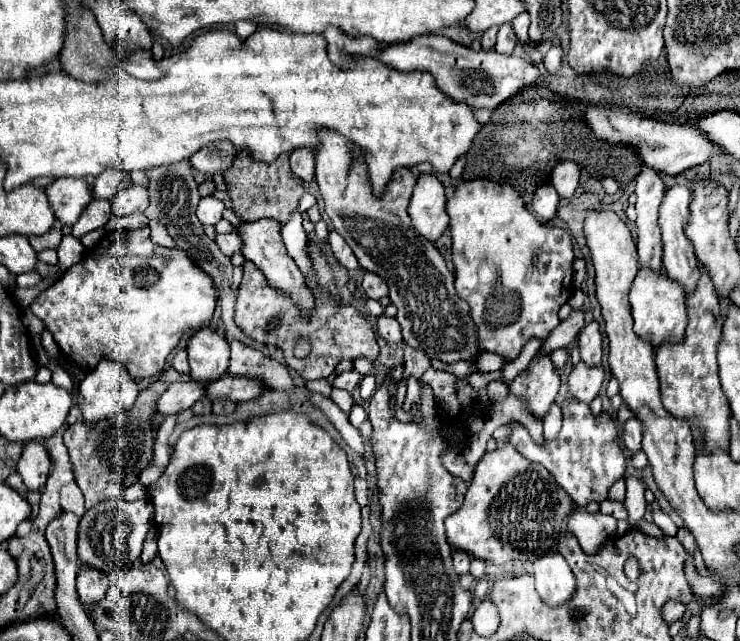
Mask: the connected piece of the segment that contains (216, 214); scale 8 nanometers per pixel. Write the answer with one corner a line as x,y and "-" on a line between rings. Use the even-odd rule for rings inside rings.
209,195
209,197
203,197
197,205
197,217
199,221
205,225
205,227
213,227
217,221
223,219
223,201
219,201
217,197

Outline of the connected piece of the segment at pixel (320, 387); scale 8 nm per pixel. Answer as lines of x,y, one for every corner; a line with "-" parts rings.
319,379
319,381
307,381
307,389
313,393
321,393
323,397
331,397
331,387
327,383
327,379

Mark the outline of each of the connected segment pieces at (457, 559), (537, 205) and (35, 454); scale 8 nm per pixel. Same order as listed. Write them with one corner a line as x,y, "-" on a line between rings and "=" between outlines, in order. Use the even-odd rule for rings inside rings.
453,551
453,563
455,563
455,571
459,571
459,575
463,575
469,571
471,557
465,551
=
551,183
541,185
535,191
535,195
533,195
533,209
545,221
549,221
549,219
555,217
557,203
559,203
559,195
557,195
557,191
555,191
555,187
=
31,441
27,443
21,459
17,473
23,477
27,489
43,489
47,477
51,471
51,457
41,441

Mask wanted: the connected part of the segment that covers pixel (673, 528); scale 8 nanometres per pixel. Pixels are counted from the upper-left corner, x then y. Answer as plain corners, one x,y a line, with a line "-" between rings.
656,500
652,502
651,507
653,509
653,522
663,531
665,535
675,536
678,530
677,526
667,514
663,513

